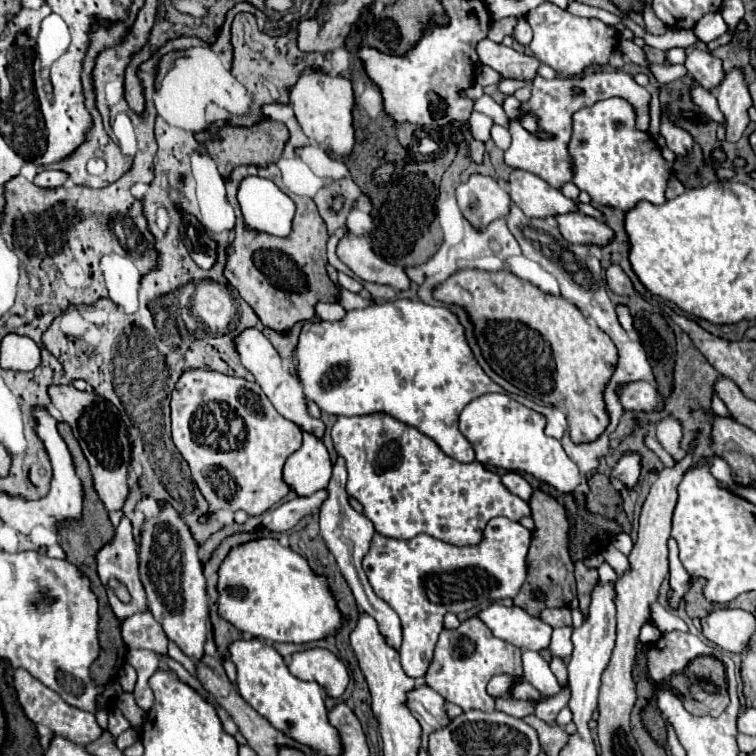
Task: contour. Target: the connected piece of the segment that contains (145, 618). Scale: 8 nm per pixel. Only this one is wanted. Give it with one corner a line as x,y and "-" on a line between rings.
136,613
122,625
122,639
130,649
150,649
158,655
168,655
168,639
152,613

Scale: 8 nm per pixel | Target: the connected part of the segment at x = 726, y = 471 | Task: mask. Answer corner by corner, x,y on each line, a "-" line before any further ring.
702,457
702,459
698,459
698,461
700,461
700,463
708,461
708,463
712,465
712,473
714,473
714,477
716,477
718,481
728,483
728,485
736,485
736,481
734,481
734,473
732,473
730,465
728,465
724,459
720,459
720,457
714,457
714,459

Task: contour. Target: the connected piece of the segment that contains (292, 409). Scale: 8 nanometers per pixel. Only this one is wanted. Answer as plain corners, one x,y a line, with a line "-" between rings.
246,329
238,339
236,339
236,349
240,353
240,361
242,365
256,377
256,383
262,387
262,391
268,395
268,399
272,401
272,405
276,407
276,411
296,423
302,431
306,433
312,433
316,439
322,441
324,437
324,423
322,419
314,419
310,413
308,413
308,405
306,405
306,397
304,397
304,391
302,391
302,385
296,377
292,377
288,373
288,369
284,369
284,361
280,359
280,355
276,353
276,349
272,347
272,343
258,331
258,329

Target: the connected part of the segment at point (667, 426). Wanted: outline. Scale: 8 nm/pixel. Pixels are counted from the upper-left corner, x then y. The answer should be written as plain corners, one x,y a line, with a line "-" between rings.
666,417
656,425
656,437
660,441
660,445
678,461
680,457
684,457
684,449
680,447
680,439
682,439
682,427
678,423
678,419
674,417

